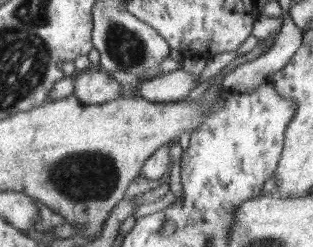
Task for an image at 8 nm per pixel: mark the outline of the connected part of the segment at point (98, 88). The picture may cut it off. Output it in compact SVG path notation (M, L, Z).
M77 71L72 95L85 104L103 104L121 96L121 83L107 72Z

